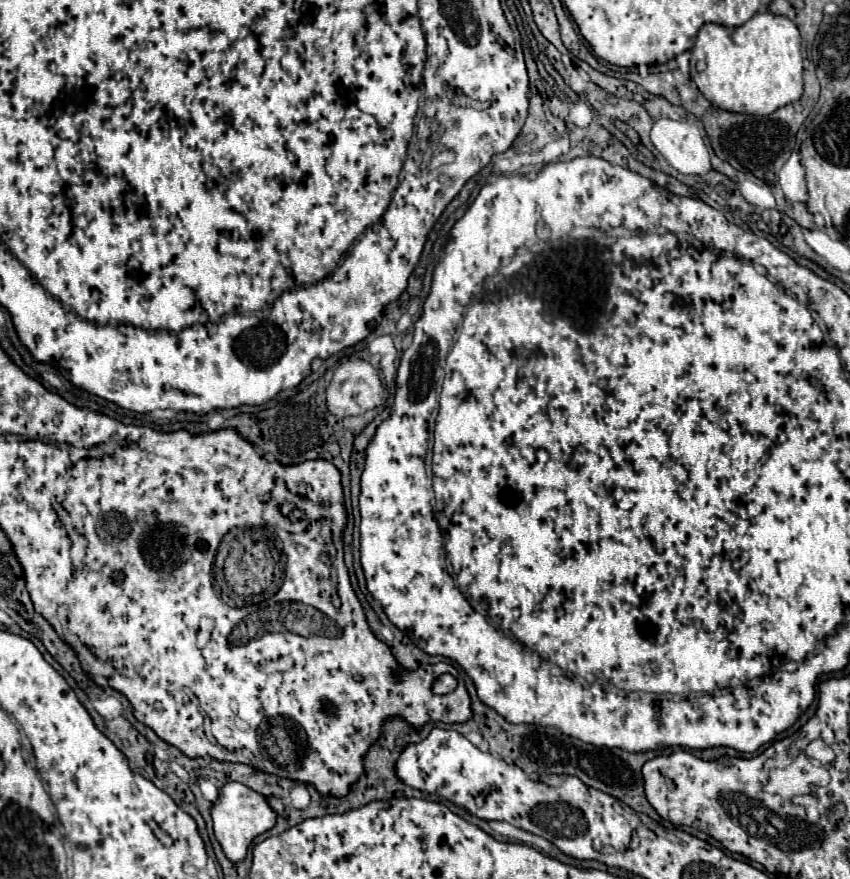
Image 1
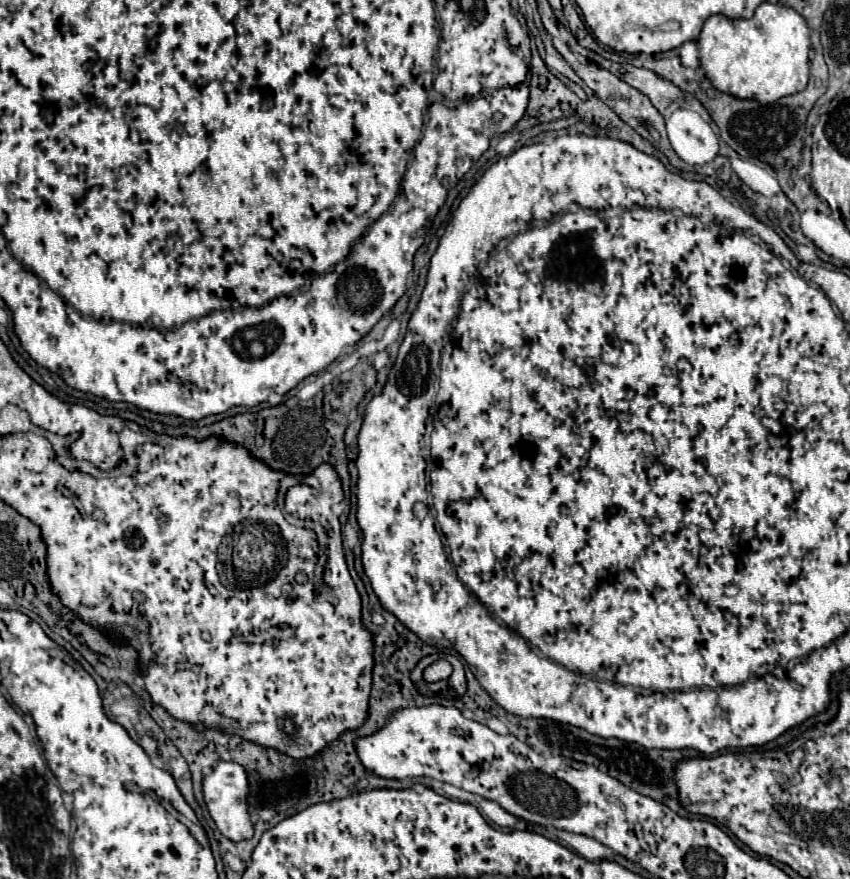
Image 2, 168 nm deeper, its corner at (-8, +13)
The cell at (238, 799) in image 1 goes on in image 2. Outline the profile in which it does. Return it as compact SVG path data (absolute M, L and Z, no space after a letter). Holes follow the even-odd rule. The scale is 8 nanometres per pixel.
M219 761L213 773L203 779L203 793L205 793L205 803L209 807L209 813L217 829L221 831L221 835L231 841L251 839L255 831L255 827L251 827L251 815L247 815L247 791L251 791L247 771L239 763Z

